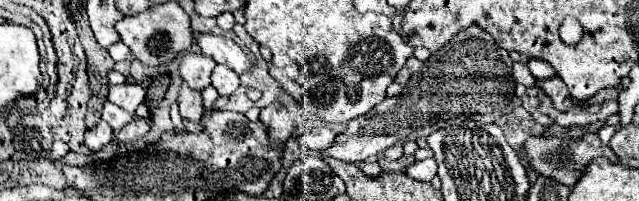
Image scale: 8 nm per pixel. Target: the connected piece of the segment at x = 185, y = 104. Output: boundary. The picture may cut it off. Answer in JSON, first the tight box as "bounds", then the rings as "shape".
{"bounds":[178,83,204,121],"shape":[[[186,83],[180,85],[180,95],[178,95],[178,105],[180,105],[180,115],[190,119],[190,121],[200,121],[204,113],[204,101],[200,91],[190,91]]]}

